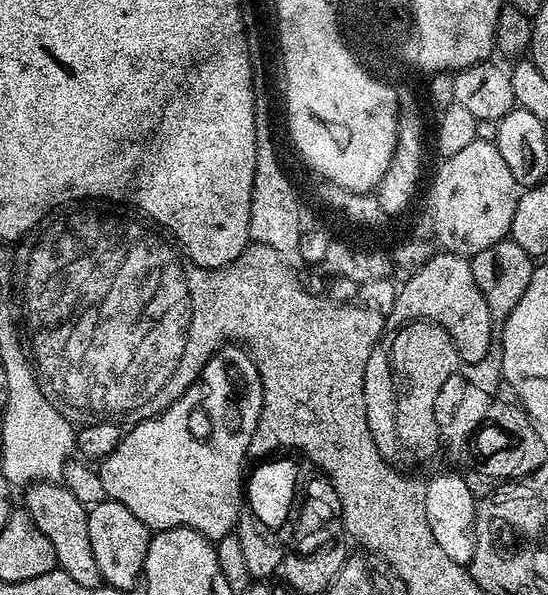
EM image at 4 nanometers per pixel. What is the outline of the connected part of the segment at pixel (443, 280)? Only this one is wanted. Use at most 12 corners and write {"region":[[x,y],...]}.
{"region":[[436,255],[399,285],[386,324],[440,324],[465,365],[494,321],[465,257]]}

